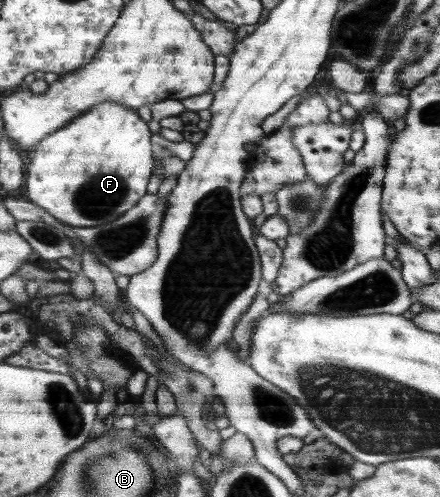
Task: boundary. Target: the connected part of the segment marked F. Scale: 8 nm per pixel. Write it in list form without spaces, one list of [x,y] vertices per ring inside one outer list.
[[[107,100],[47,134],[31,151],[28,160],[29,201],[45,209],[55,219],[69,222],[74,227],[105,225],[131,210],[137,199],[147,193],[147,183],[153,173],[151,131],[137,115],[137,109]]]

